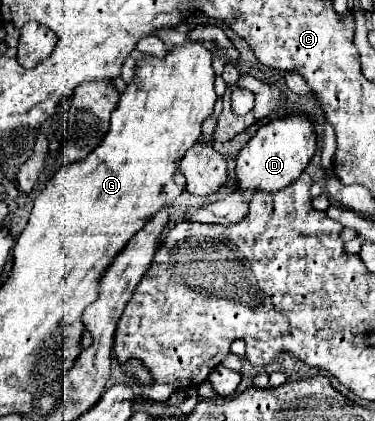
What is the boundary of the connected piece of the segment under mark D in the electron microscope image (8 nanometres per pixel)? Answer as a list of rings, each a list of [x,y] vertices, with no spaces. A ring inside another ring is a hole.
[[[289,114],[261,126],[237,156],[237,190],[277,192],[295,182],[317,150],[317,134],[305,114]]]

